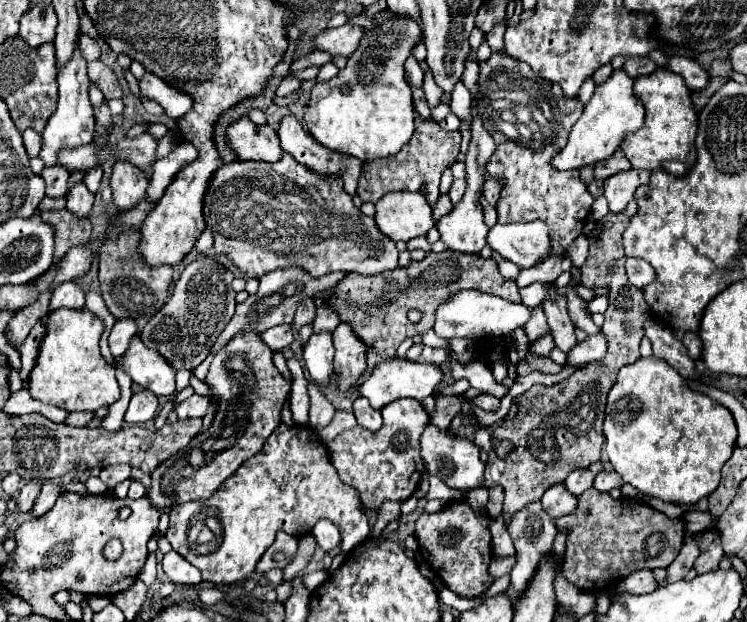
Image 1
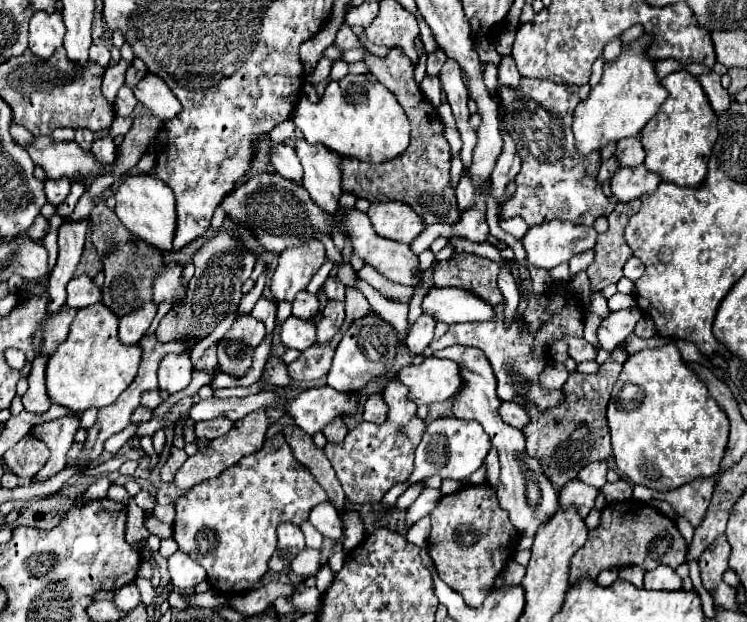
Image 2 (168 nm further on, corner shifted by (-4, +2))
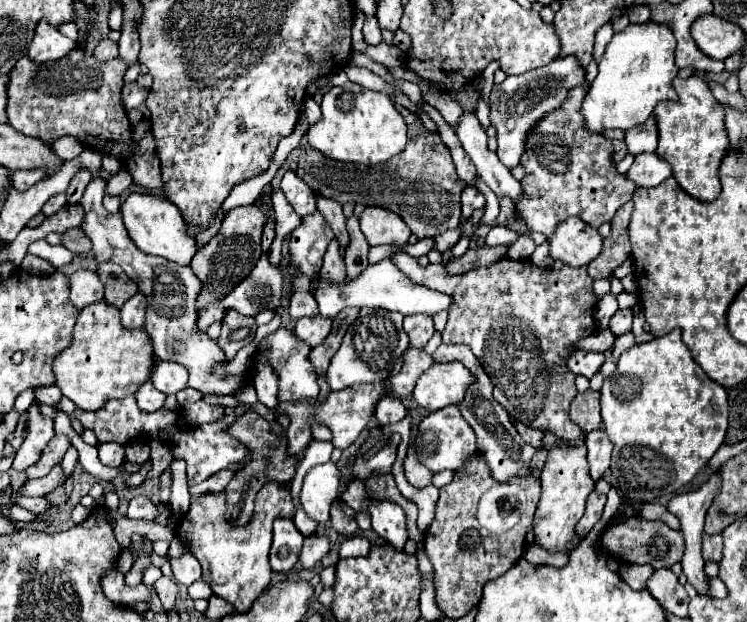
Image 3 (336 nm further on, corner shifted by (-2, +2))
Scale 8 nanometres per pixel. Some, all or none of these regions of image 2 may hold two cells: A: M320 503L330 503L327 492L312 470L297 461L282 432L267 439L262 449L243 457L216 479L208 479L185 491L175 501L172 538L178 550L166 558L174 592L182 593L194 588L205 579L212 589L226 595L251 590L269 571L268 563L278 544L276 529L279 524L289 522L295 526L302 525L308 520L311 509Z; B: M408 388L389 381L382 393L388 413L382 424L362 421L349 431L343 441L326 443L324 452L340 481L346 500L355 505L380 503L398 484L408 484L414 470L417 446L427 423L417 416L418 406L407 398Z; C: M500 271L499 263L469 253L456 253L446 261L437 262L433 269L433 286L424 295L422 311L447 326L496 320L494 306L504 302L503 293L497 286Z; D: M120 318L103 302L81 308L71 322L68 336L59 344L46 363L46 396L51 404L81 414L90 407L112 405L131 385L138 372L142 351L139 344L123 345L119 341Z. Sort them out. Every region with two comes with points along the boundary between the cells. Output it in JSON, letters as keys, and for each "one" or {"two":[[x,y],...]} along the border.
{"A":{"two":[[178,550],[185,552],[196,560],[204,568],[207,578]]},"B":"one","C":{"two":[[432,287],[457,286],[466,288],[477,293],[493,306]]},"D":"one"}

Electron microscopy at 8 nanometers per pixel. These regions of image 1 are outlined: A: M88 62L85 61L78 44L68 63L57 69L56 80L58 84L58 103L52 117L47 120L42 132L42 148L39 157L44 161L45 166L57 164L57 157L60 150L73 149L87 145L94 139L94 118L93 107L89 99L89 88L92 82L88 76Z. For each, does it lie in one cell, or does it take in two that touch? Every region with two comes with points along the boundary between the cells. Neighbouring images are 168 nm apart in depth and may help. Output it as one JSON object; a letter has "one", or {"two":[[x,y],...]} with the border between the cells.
{"A":"one"}

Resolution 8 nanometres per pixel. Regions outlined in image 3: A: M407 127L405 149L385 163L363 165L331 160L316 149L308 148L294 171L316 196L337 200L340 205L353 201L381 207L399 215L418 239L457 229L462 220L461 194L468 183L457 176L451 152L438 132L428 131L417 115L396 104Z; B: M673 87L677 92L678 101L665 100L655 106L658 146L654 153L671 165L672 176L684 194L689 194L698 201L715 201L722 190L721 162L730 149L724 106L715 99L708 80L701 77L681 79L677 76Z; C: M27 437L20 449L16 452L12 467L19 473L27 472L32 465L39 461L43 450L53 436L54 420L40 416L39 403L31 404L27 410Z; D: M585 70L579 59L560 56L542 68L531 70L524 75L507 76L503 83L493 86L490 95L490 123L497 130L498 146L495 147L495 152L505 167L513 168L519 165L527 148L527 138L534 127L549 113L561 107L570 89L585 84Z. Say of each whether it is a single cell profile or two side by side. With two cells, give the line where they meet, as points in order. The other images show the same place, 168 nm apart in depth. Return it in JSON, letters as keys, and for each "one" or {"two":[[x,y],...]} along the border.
{"A":"one","B":"one","C":"one","D":"one"}

